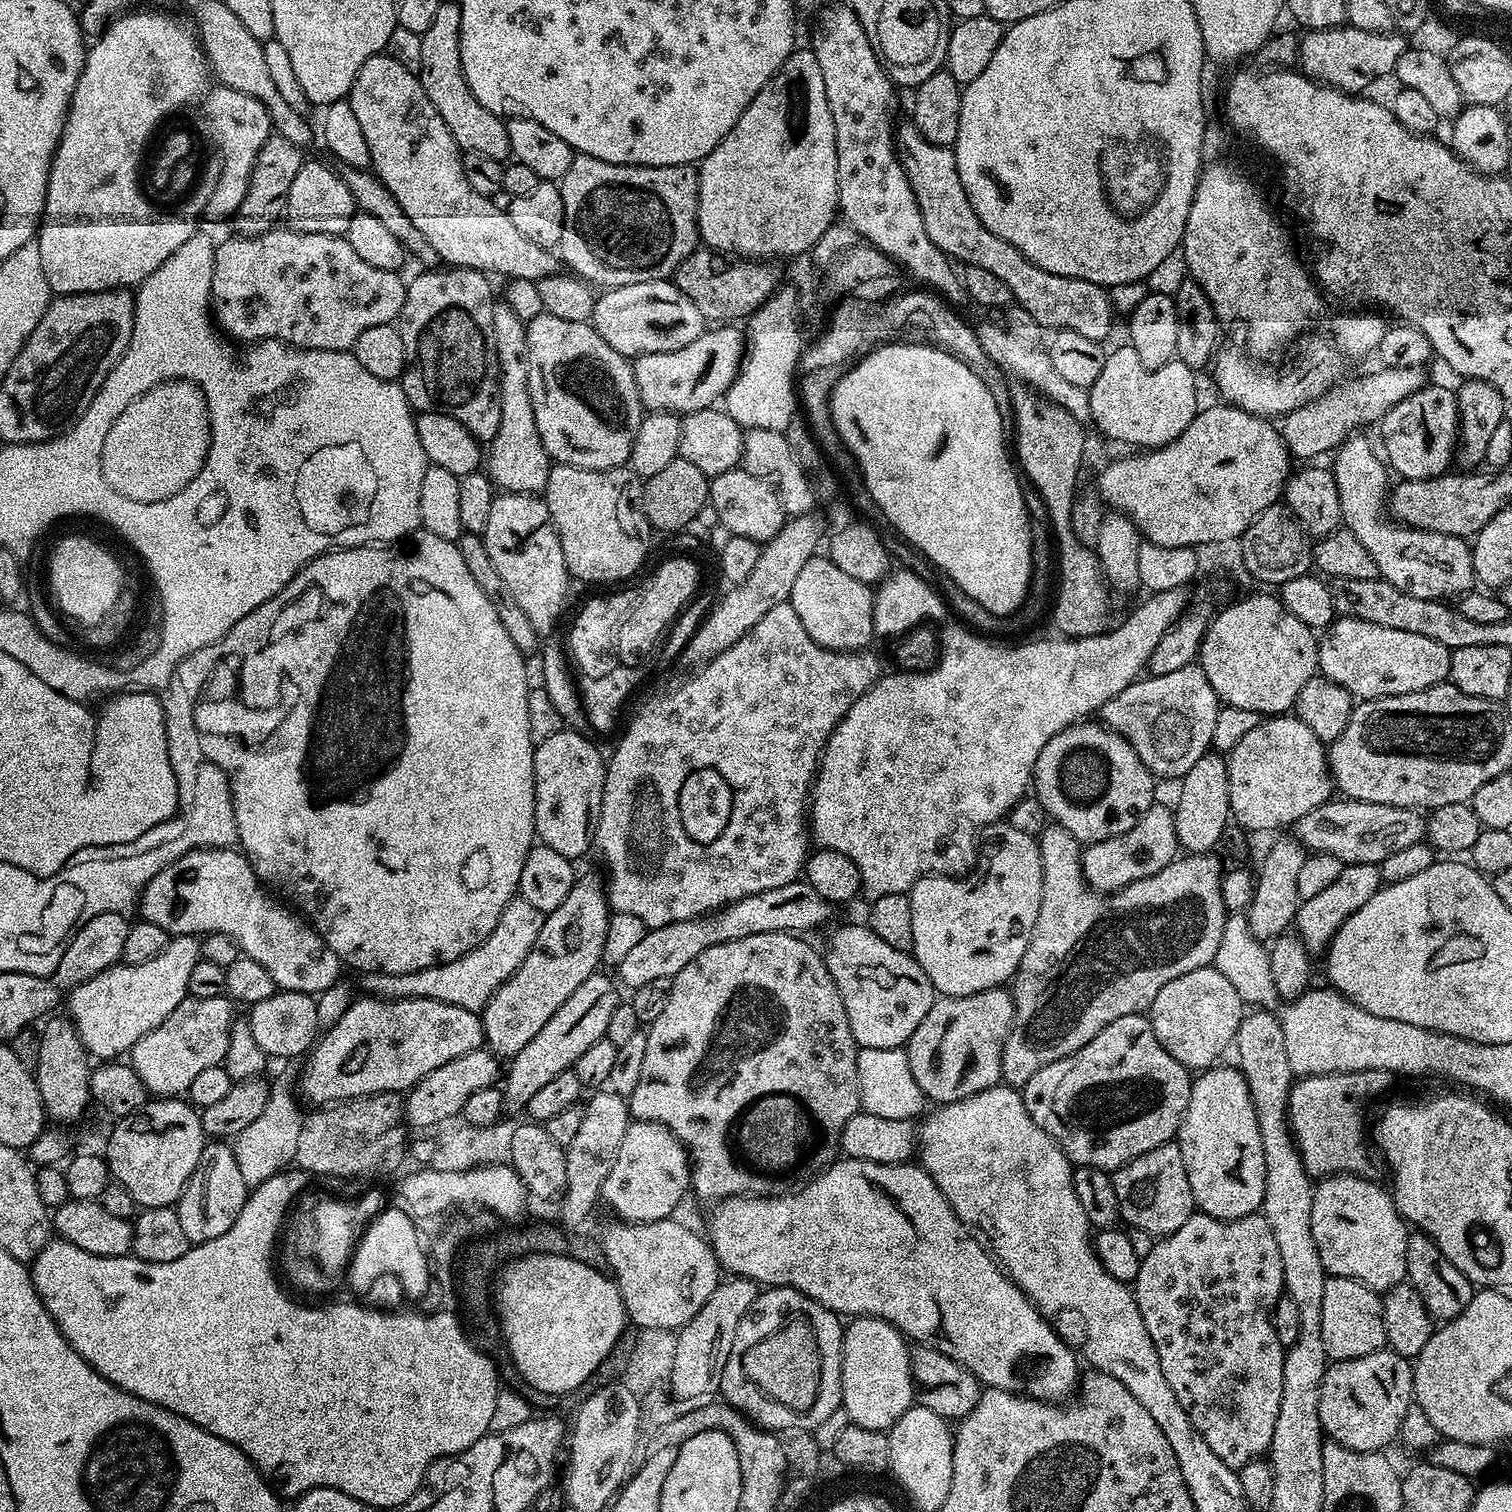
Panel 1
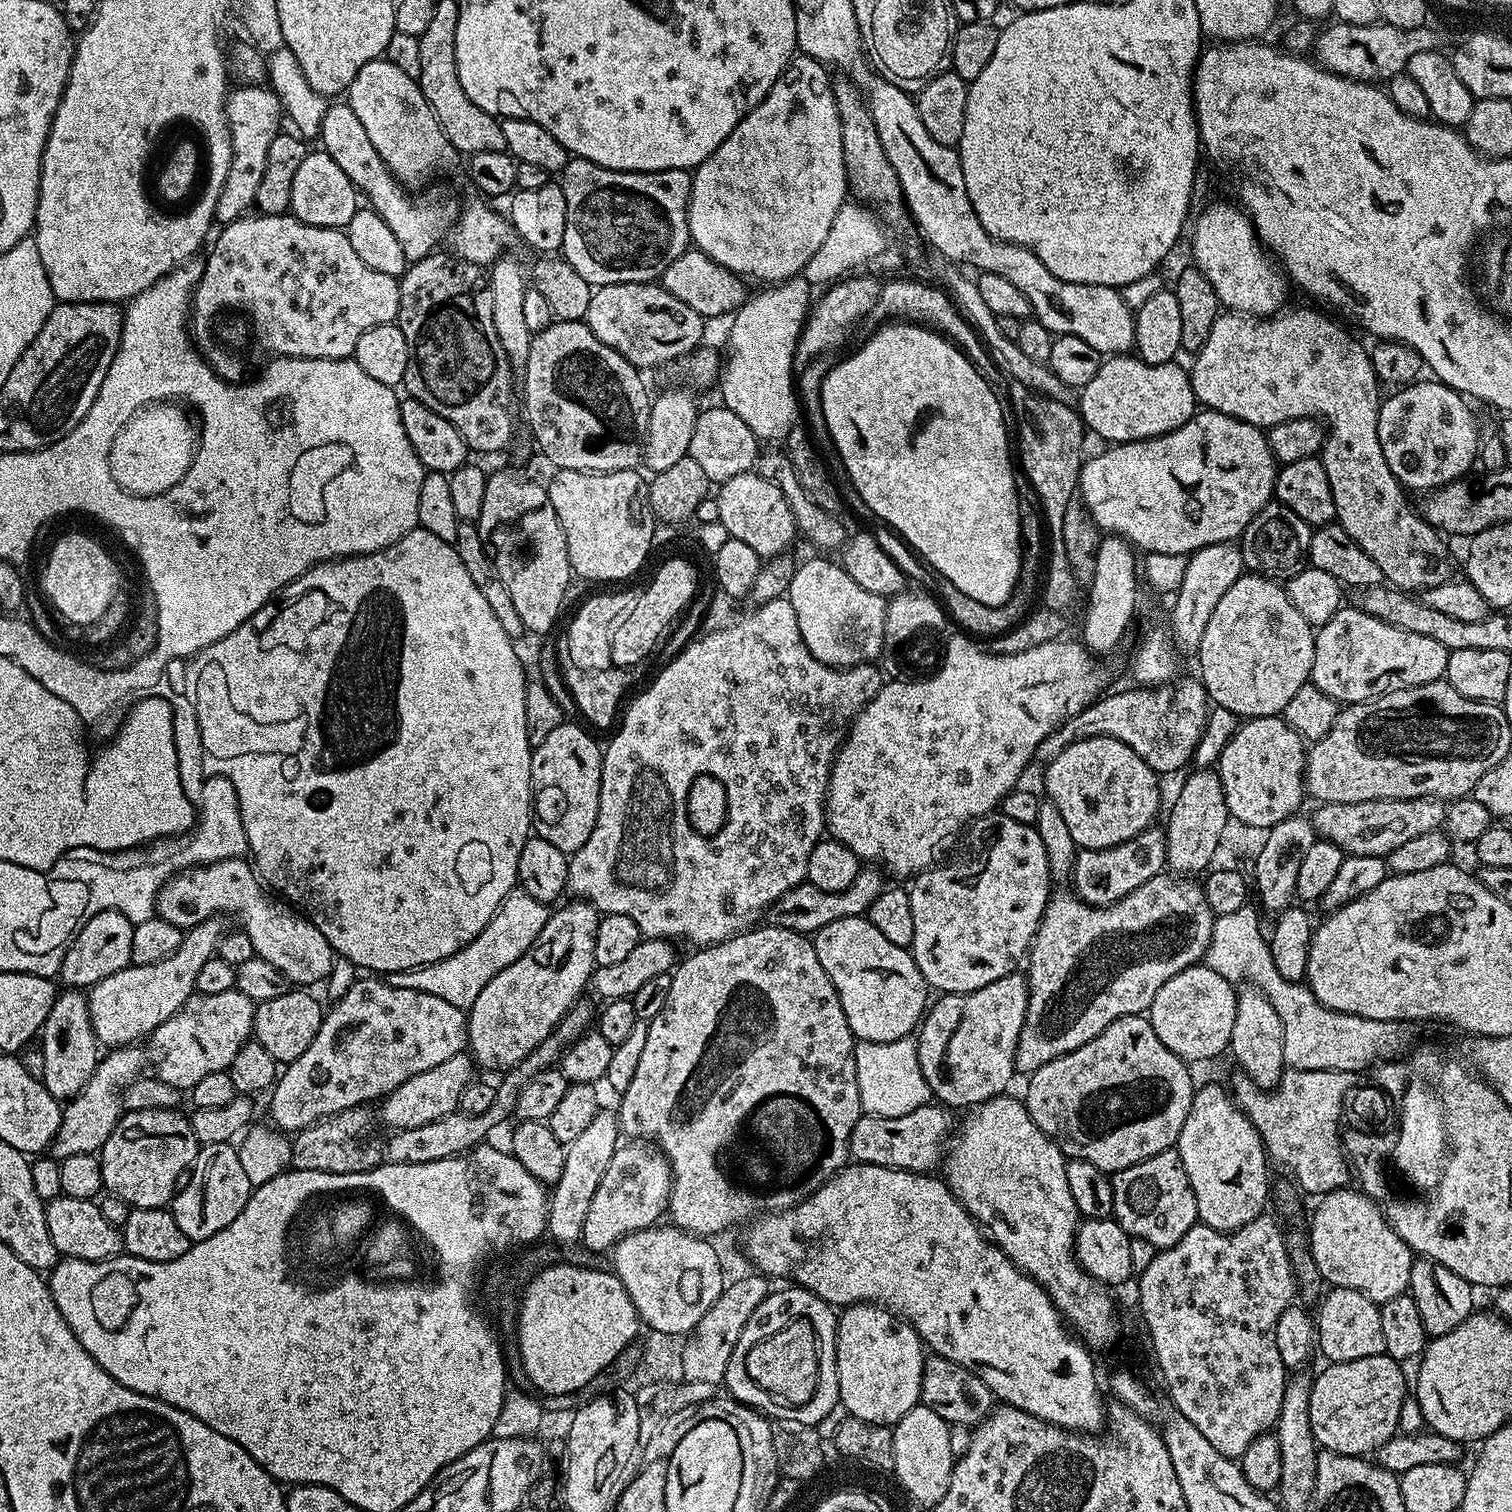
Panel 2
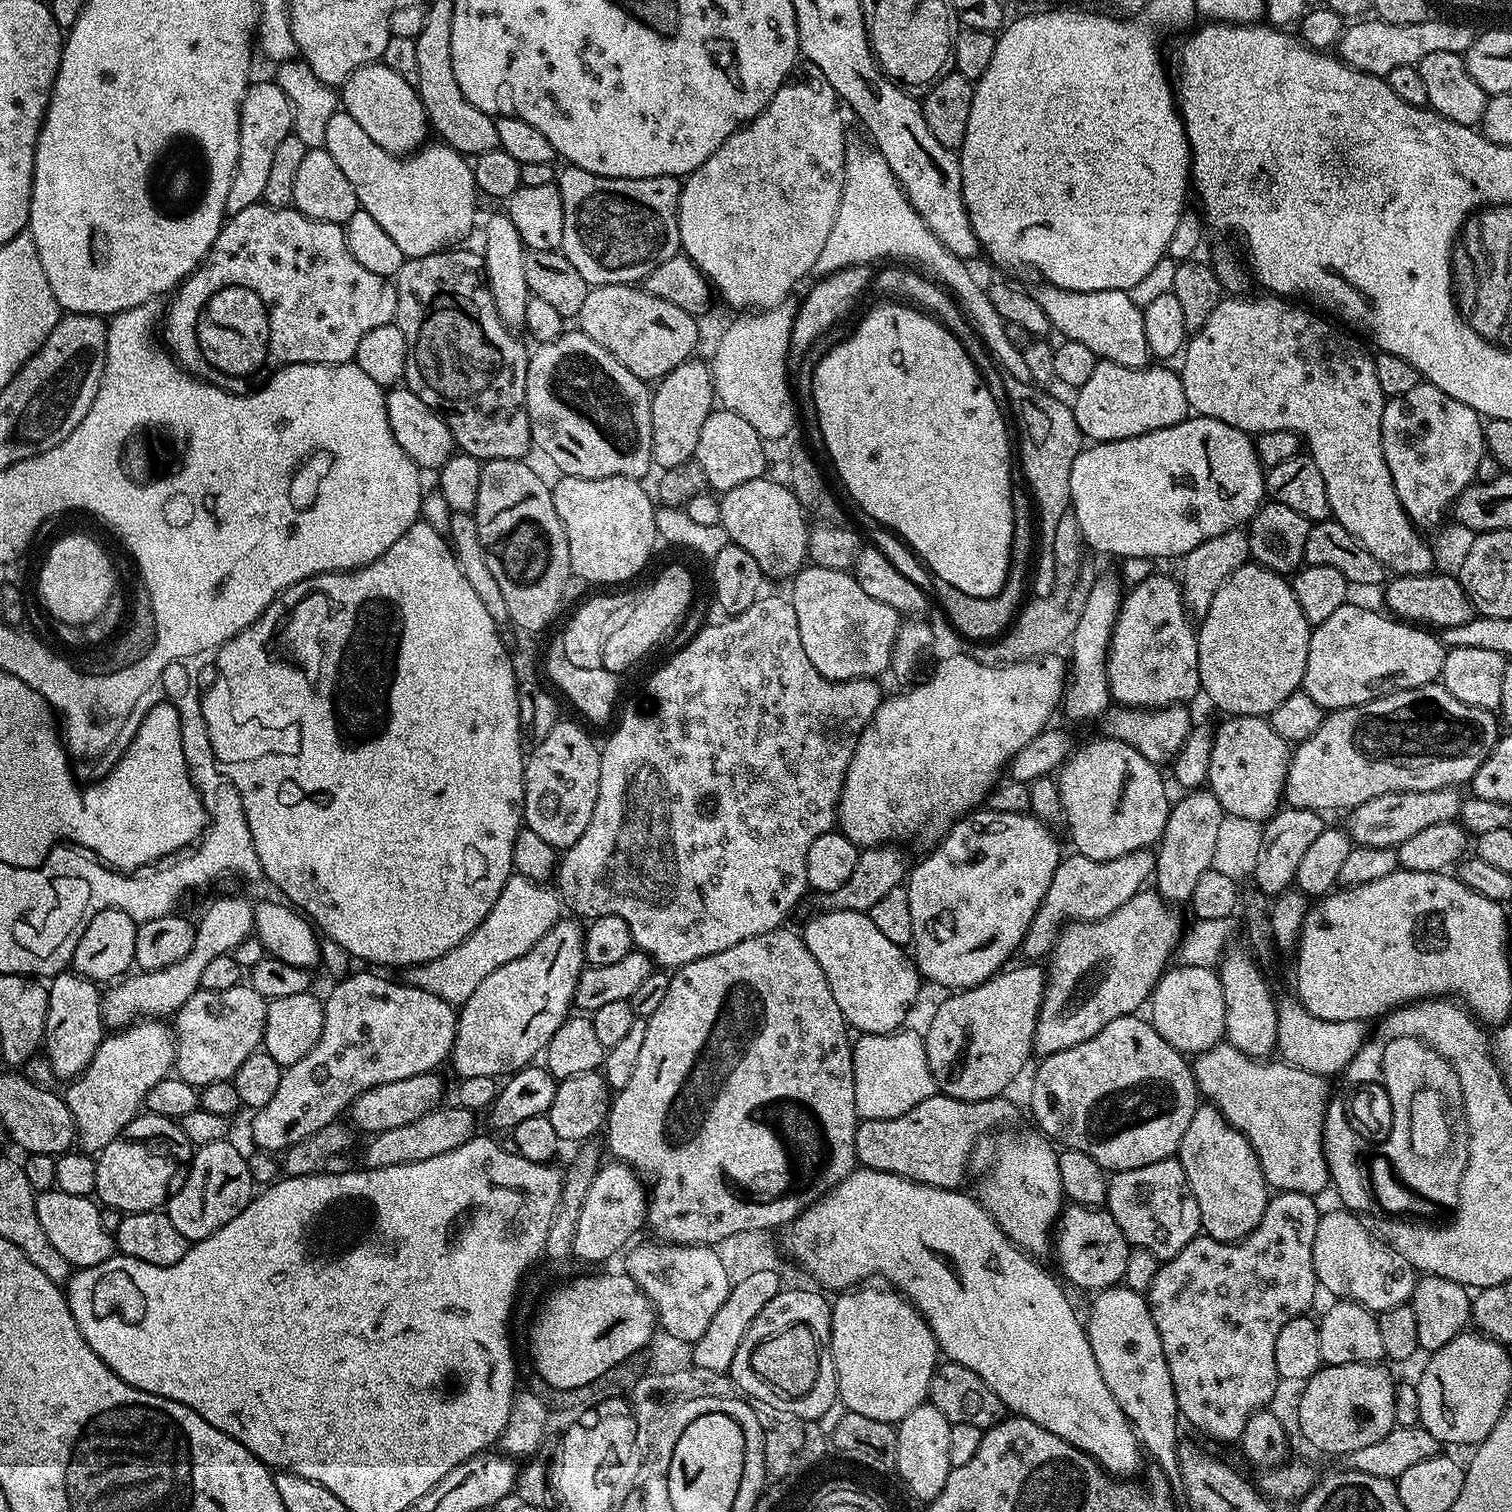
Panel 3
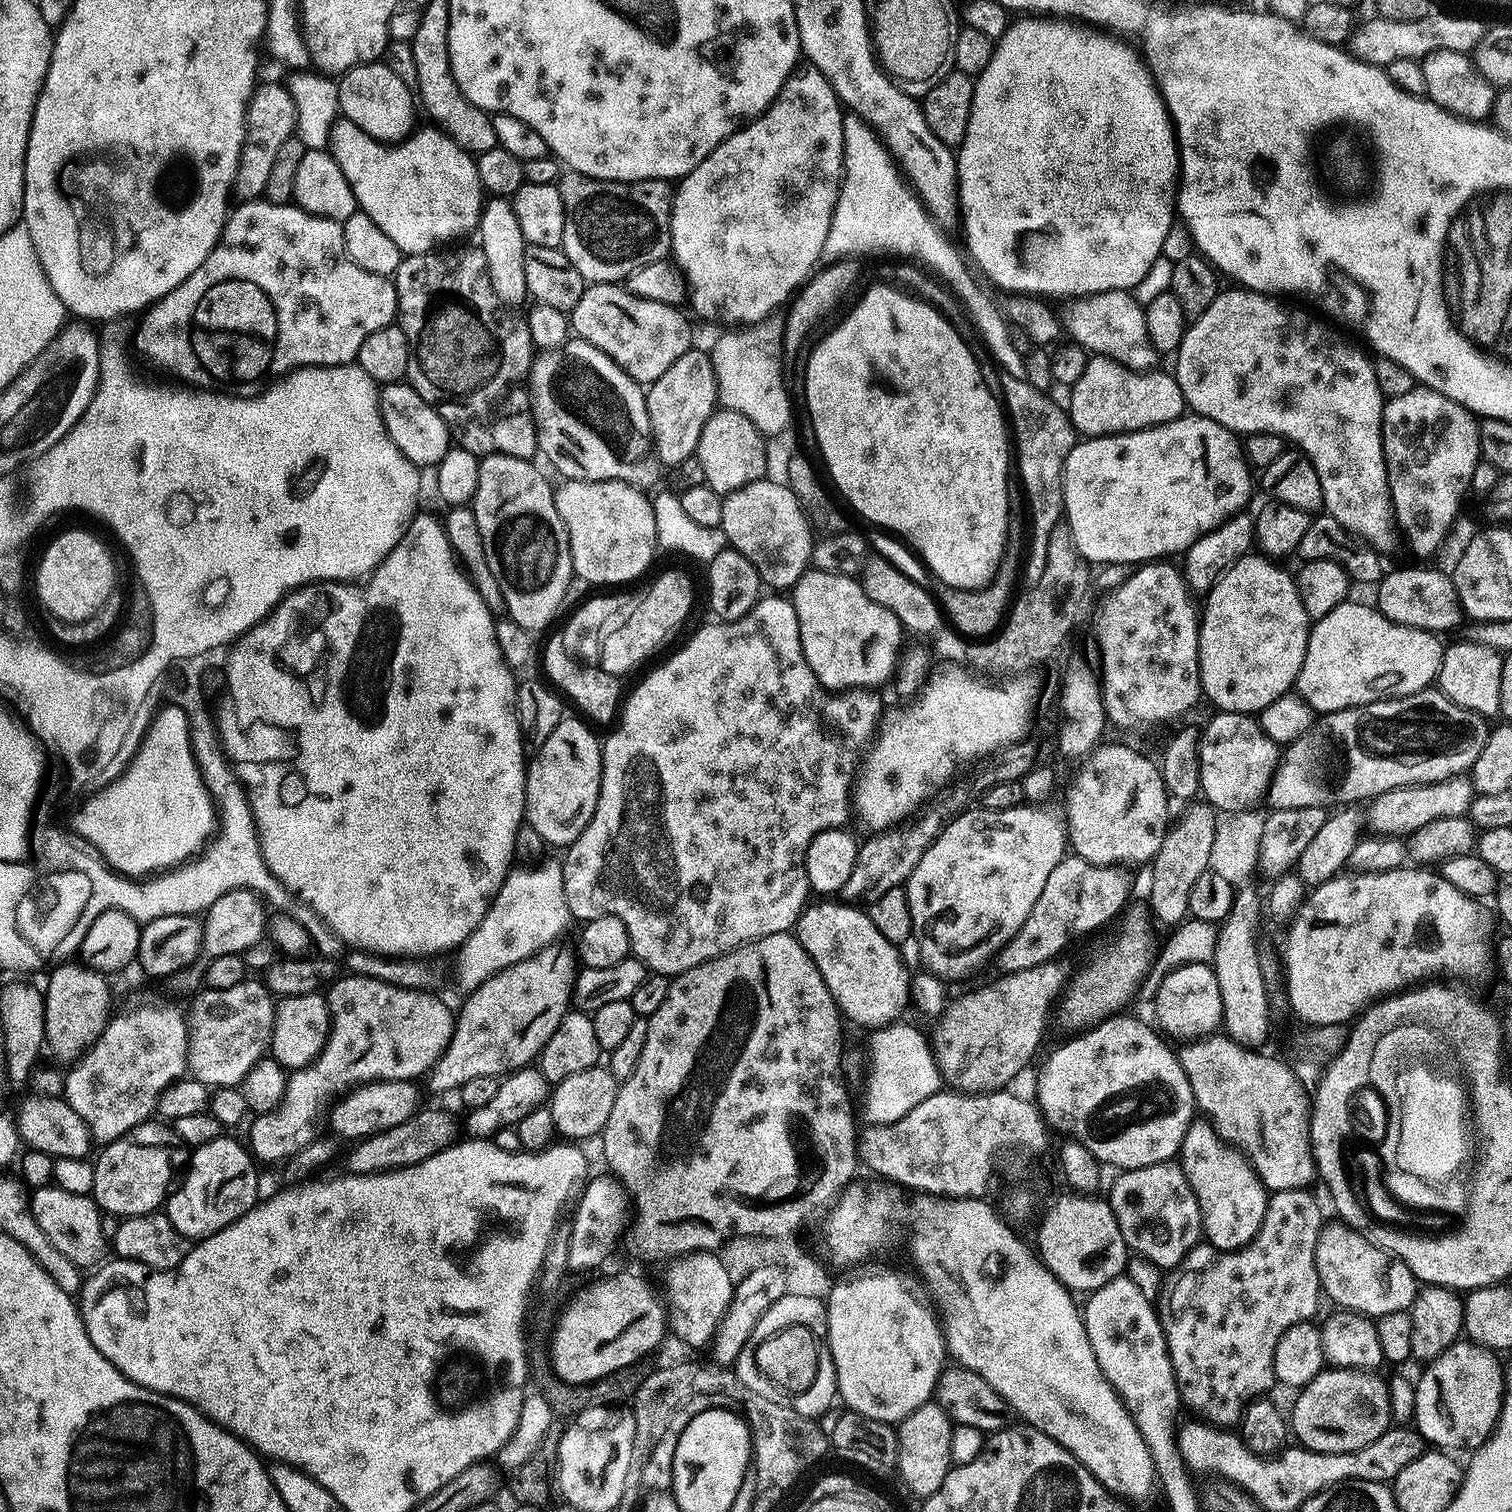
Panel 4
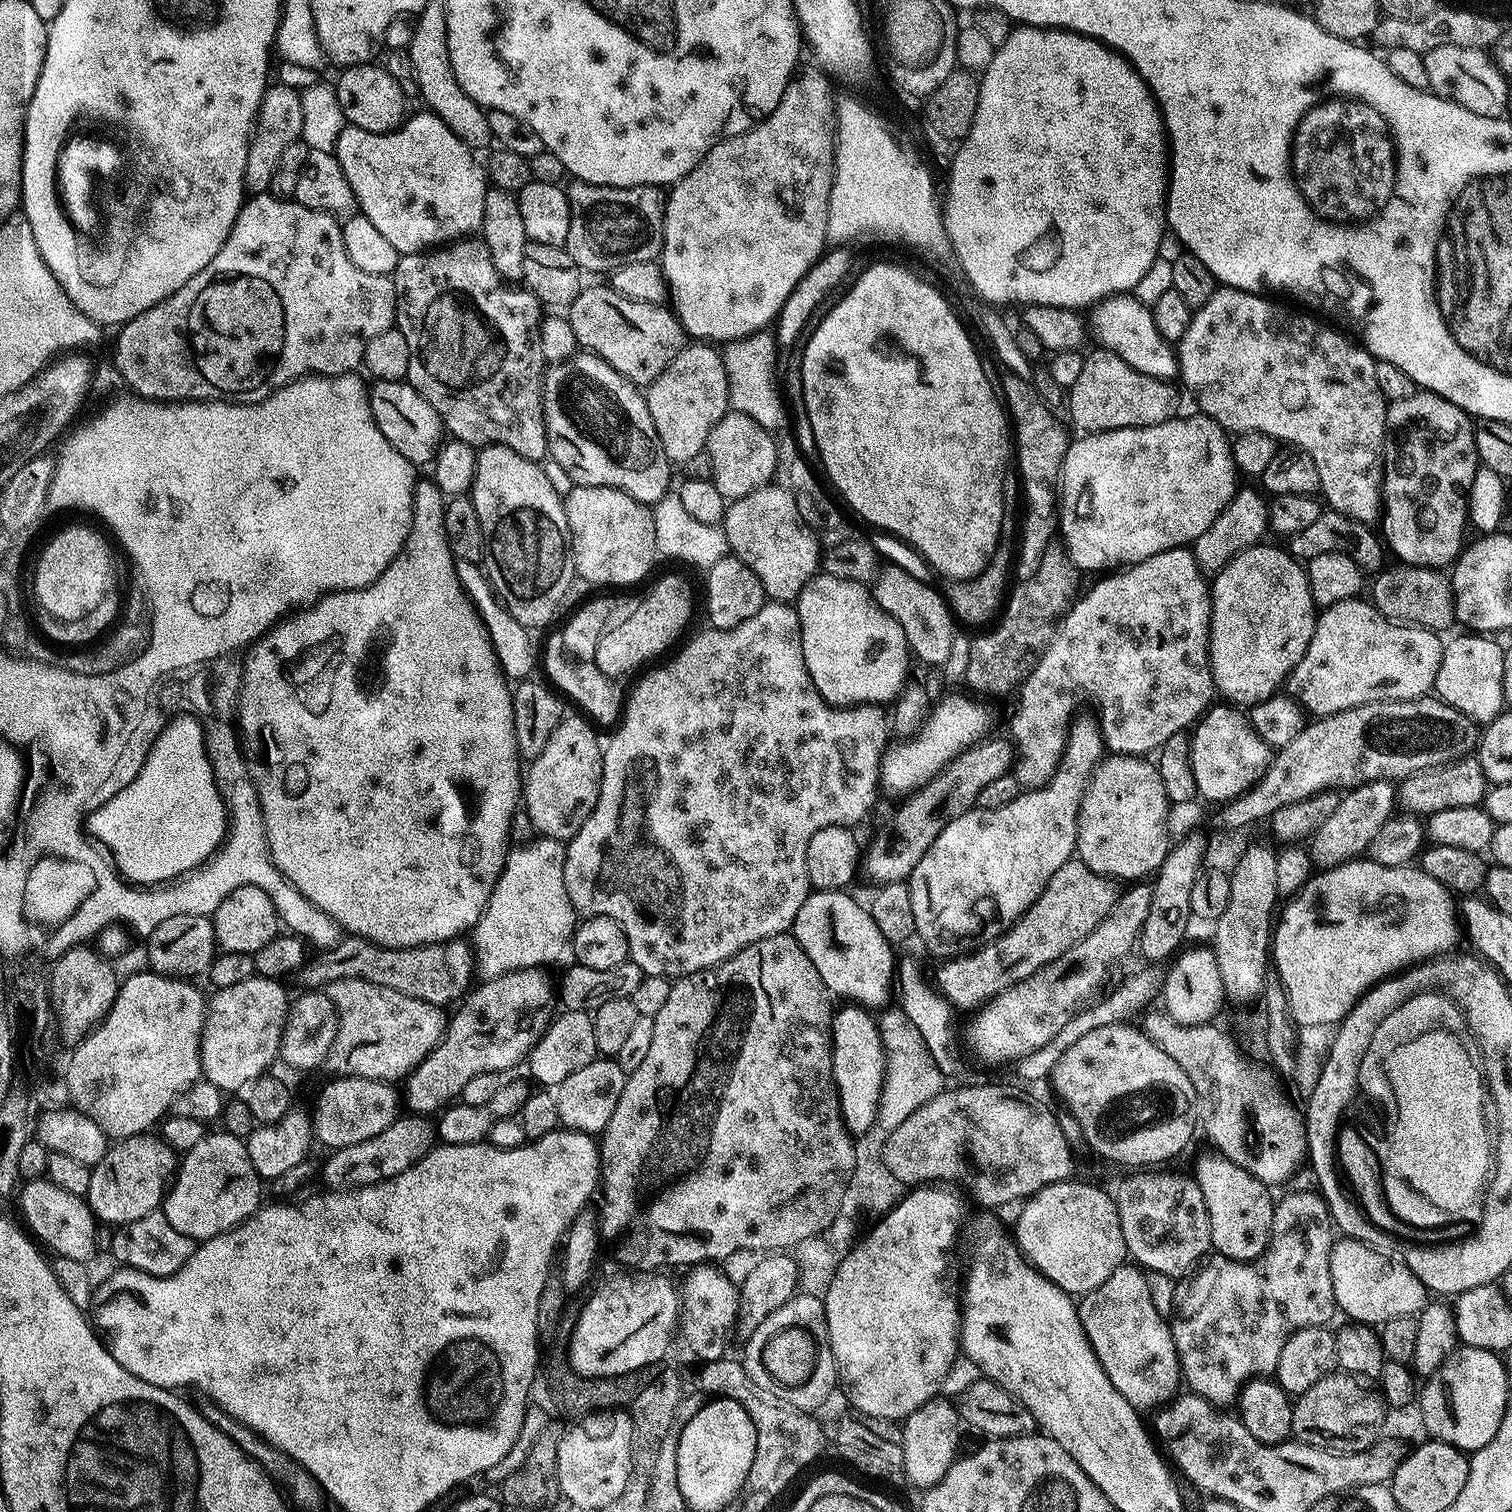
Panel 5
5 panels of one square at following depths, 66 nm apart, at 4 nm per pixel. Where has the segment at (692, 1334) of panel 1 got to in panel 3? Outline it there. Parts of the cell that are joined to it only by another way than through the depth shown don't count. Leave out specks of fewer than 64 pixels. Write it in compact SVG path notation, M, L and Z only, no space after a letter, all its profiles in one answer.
M766 1269L753 1273L751 1277L732 1286L728 1291L726 1302L719 1307L710 1326L696 1343L692 1344L692 1363L705 1370L727 1373L730 1358L734 1358L734 1350L738 1350L738 1342L742 1342L742 1334L746 1334L746 1327L754 1320L759 1310L762 1310L774 1294L781 1291L779 1273L776 1270Z

